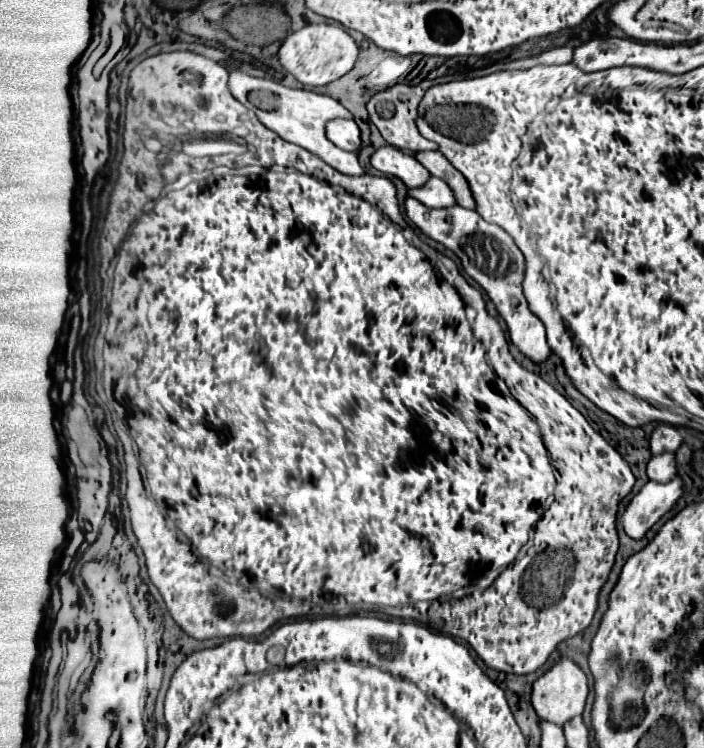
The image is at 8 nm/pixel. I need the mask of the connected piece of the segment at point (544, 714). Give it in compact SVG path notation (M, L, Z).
M561 660L533 684L533 708L541 720L563 726L565 722L569 722L569 718L583 714L587 694L589 682L583 670L573 660Z

